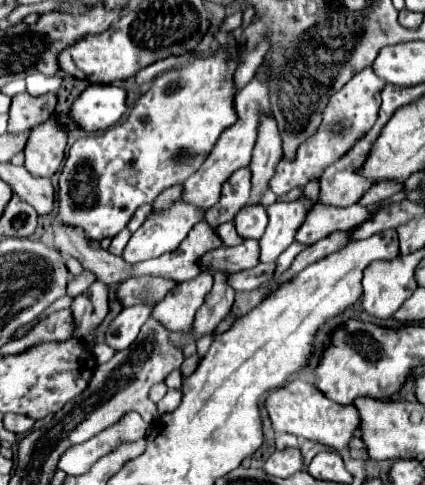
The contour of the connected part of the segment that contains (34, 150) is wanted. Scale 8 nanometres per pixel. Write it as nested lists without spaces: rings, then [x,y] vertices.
[[[54,117],[42,125],[36,125],[30,131],[28,143],[24,147],[28,171],[32,171],[32,175],[36,177],[52,179],[52,175],[64,161],[64,149],[66,149],[66,133],[60,129]]]

